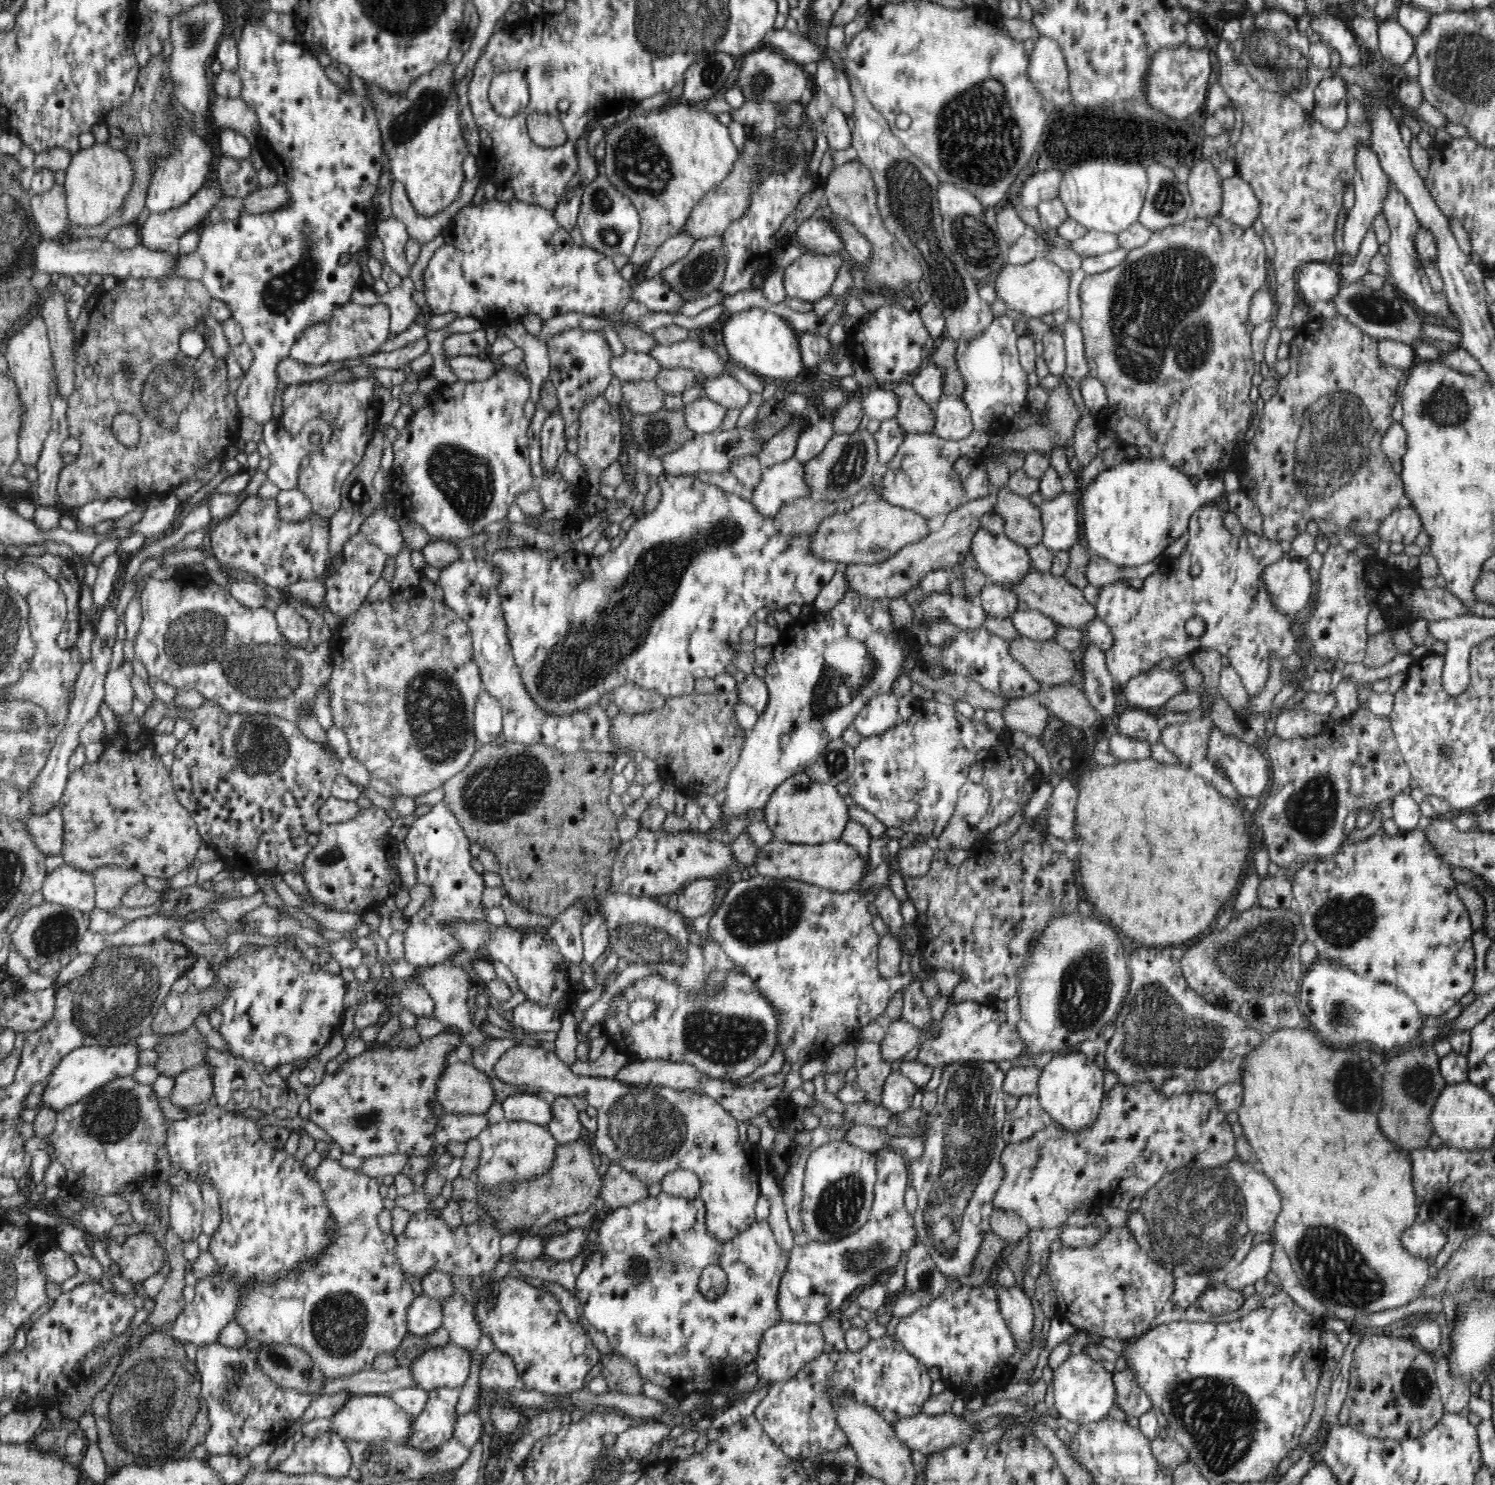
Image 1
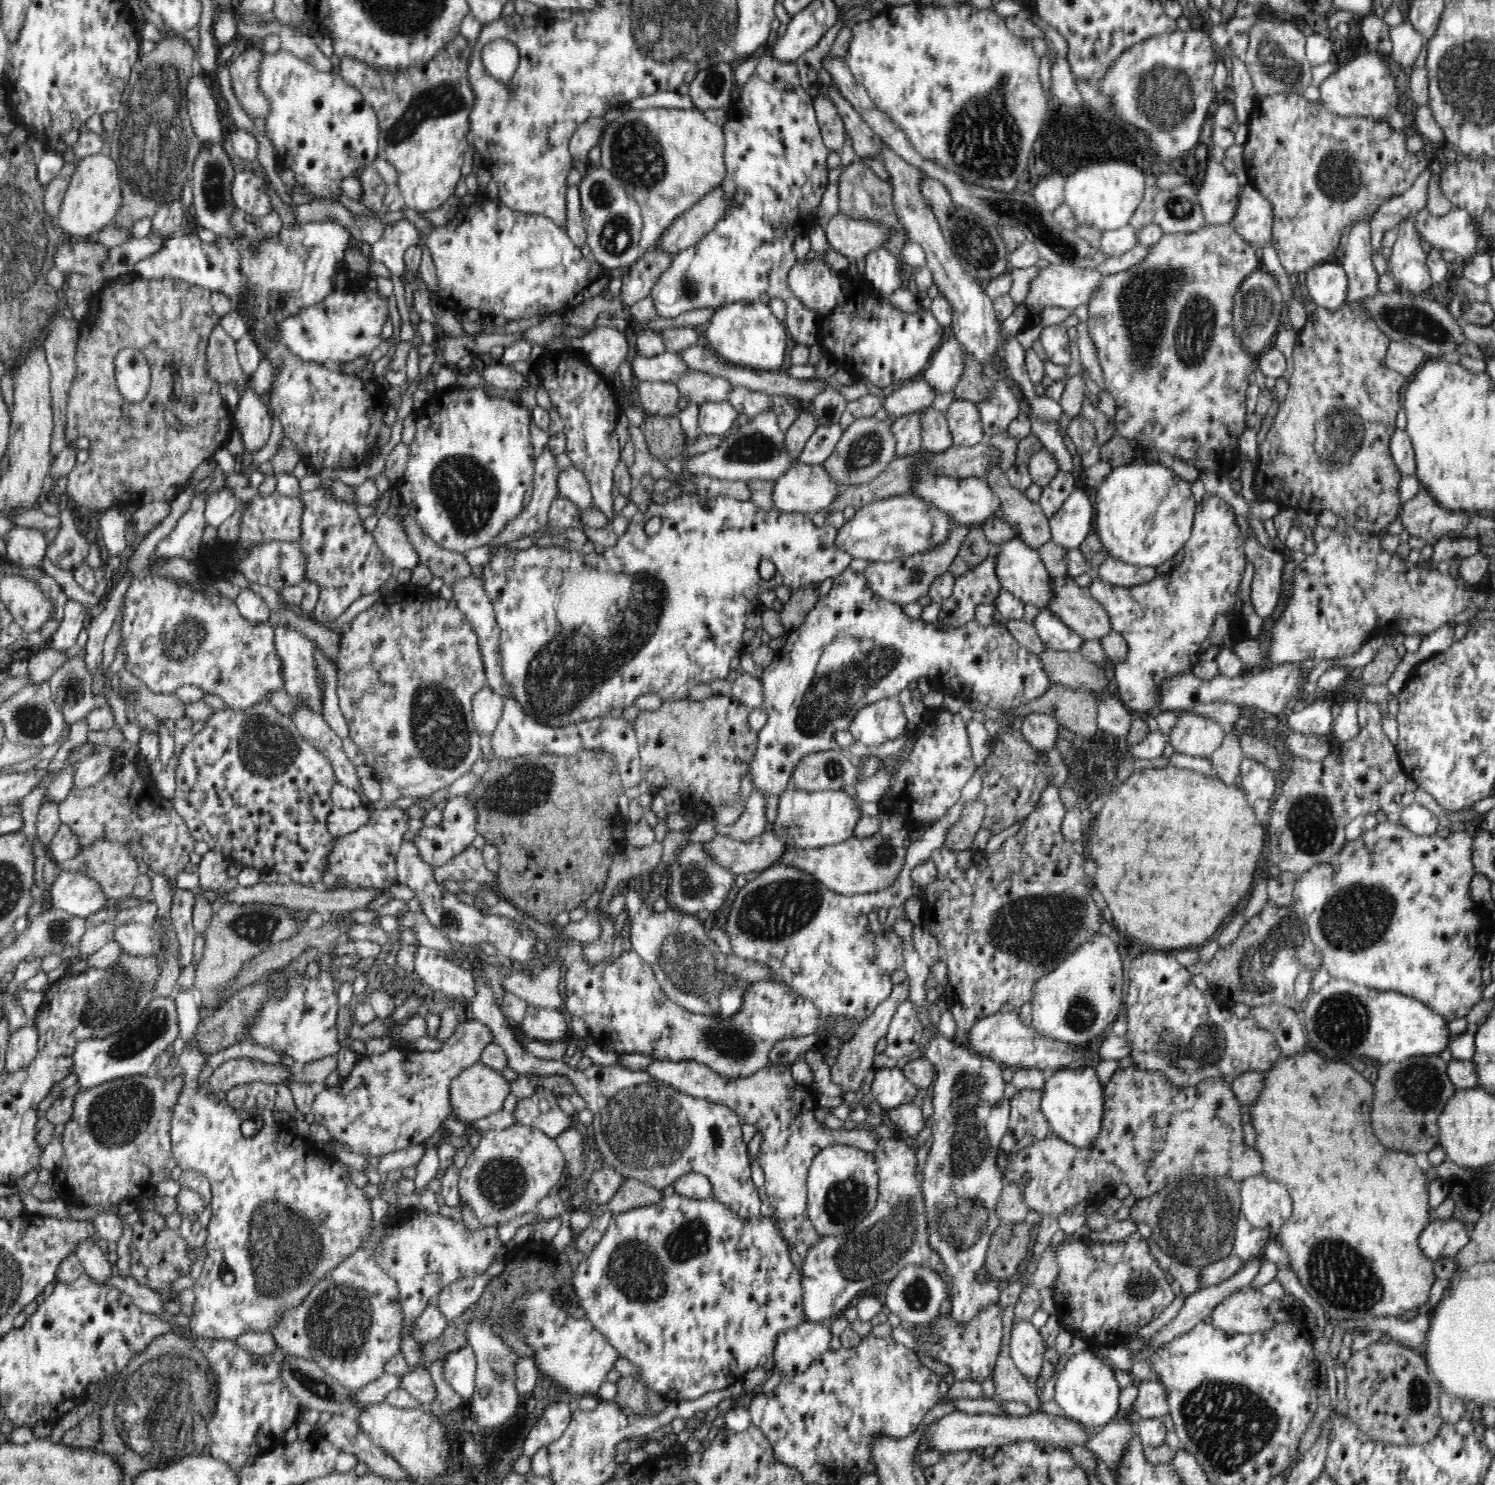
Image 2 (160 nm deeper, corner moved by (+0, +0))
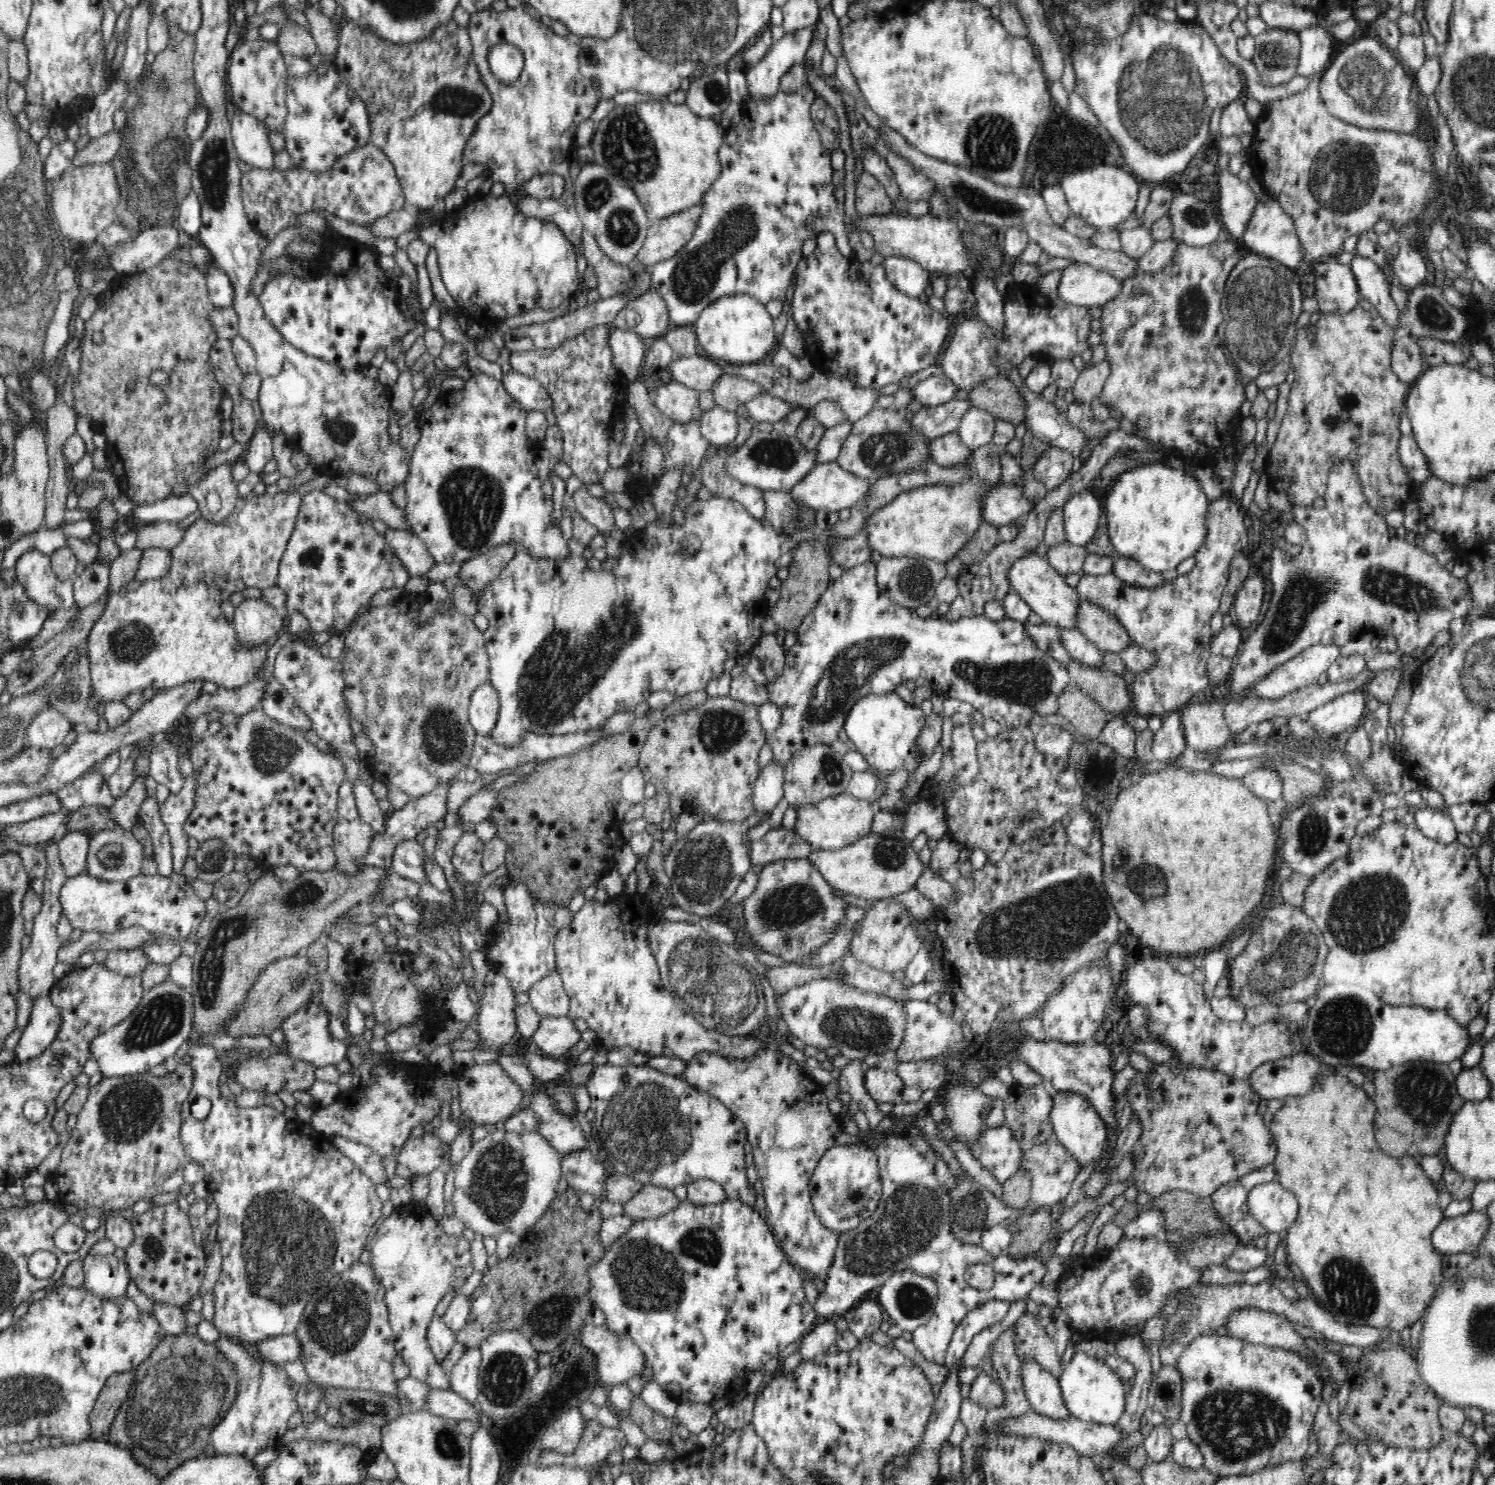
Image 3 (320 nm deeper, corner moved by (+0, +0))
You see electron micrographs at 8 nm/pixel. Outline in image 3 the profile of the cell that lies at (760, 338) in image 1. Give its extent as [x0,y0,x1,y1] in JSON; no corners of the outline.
[694,294,778,365]

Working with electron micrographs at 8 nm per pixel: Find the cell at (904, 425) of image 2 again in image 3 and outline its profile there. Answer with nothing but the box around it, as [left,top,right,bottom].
[910,399,974,441]

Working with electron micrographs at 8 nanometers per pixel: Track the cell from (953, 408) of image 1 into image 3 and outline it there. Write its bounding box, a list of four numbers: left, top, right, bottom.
[956,405,995,450]

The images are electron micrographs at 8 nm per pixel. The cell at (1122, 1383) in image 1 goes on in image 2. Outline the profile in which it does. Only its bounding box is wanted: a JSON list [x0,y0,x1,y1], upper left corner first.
[1133,1380,1168,1419]

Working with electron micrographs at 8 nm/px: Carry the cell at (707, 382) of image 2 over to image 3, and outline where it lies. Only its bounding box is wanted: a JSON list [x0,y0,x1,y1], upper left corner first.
[709,375,765,411]

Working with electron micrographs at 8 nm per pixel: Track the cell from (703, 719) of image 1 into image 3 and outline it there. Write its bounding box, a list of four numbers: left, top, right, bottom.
[637,695,768,821]

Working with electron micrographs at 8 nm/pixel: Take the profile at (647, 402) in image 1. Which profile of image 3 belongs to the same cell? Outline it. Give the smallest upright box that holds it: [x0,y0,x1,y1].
[652,381,699,424]

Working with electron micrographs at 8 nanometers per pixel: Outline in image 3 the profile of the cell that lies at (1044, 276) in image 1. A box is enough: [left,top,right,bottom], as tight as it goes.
[1058,264,1122,307]

